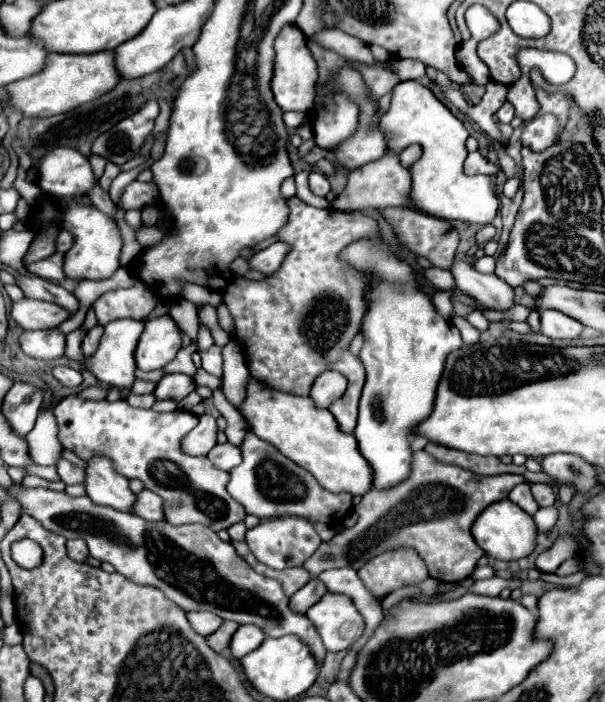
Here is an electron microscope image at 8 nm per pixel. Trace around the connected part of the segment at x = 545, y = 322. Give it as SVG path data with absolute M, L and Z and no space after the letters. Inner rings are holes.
M544 309L540 311L540 333L552 339L576 339L580 337L584 325L580 321L556 311L556 309Z

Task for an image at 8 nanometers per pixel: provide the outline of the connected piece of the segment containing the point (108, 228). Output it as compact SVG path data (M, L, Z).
M74 197L62 199L60 203L68 201L66 215L64 215L64 227L74 235L72 249L64 255L64 273L70 279L108 279L112 273L120 267L120 249L122 249L122 237L118 225L108 219L104 213L100 213L96 207L76 205Z

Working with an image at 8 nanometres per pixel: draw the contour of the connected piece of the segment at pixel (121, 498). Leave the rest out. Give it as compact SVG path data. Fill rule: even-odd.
M92 457L86 467L86 493L96 505L132 511L136 505L136 493L130 489L130 481L118 475L112 463L104 457Z

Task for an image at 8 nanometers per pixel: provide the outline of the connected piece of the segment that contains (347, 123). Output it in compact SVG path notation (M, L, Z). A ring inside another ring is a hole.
M334 95L326 101L324 113L316 117L312 129L316 145L332 149L340 141L348 139L358 125L358 107L344 95Z

